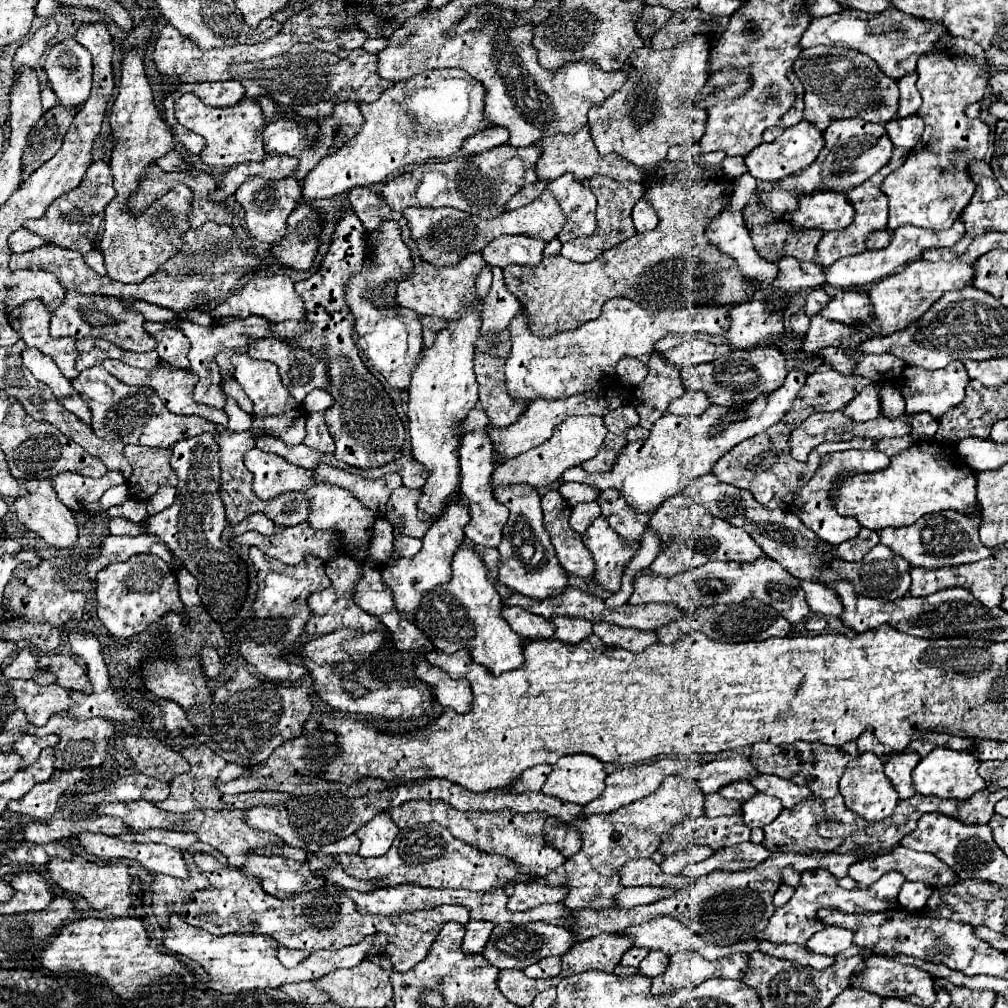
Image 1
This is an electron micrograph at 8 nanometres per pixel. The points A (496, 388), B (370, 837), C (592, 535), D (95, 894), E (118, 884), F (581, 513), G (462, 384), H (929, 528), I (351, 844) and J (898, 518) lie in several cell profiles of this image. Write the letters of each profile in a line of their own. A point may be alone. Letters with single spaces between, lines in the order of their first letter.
A
B
C
D E
F
G
H
I
J

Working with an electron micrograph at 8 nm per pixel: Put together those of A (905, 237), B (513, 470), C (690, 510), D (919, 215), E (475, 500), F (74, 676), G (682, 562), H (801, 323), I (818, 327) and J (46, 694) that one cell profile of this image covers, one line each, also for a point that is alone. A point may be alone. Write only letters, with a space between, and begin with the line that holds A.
A
B
C G
D
E
F
H
I
J

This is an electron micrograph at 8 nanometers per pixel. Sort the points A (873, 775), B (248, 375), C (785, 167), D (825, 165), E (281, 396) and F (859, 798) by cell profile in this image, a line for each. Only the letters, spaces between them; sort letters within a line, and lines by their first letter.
A F
B E
C
D

